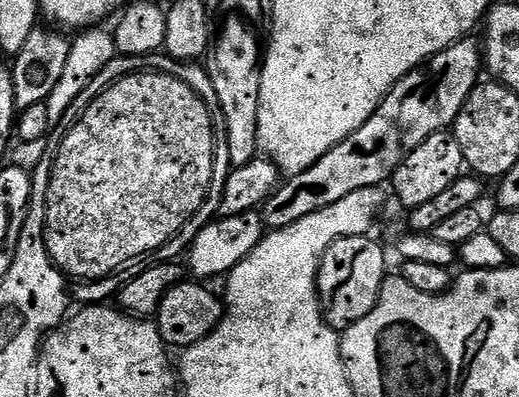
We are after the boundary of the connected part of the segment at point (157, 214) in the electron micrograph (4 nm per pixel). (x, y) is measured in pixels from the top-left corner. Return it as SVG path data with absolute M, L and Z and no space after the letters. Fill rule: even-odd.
M130 71L119 81L113 81L96 99L82 112L81 117L65 130L66 138L62 146L56 149L54 170L48 187L48 203L46 204L46 246L48 255L54 264L66 274L67 278L79 277L82 281L98 281L109 273L117 271L121 265L142 257L145 253L157 254L163 245L177 237L181 229L187 228L190 221L198 213L198 208L206 201L206 196L211 196L214 183L214 121L210 118L211 106L205 105L188 87L186 81L173 77L170 73L157 71Z

